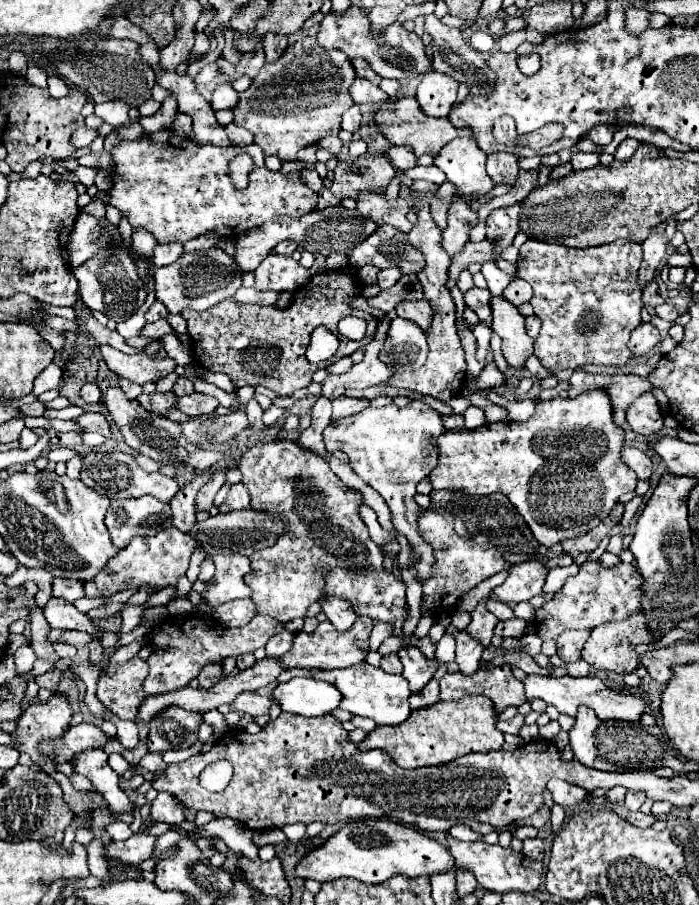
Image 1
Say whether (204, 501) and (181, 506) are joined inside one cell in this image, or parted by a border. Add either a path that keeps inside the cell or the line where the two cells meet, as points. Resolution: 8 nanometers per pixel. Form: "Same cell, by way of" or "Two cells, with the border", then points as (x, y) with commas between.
Two cells, with the border (197, 511), (195, 501), (196, 494), (200, 491), (200, 488), (204, 484), (206, 484), (206, 482), (208, 482), (210, 475)

